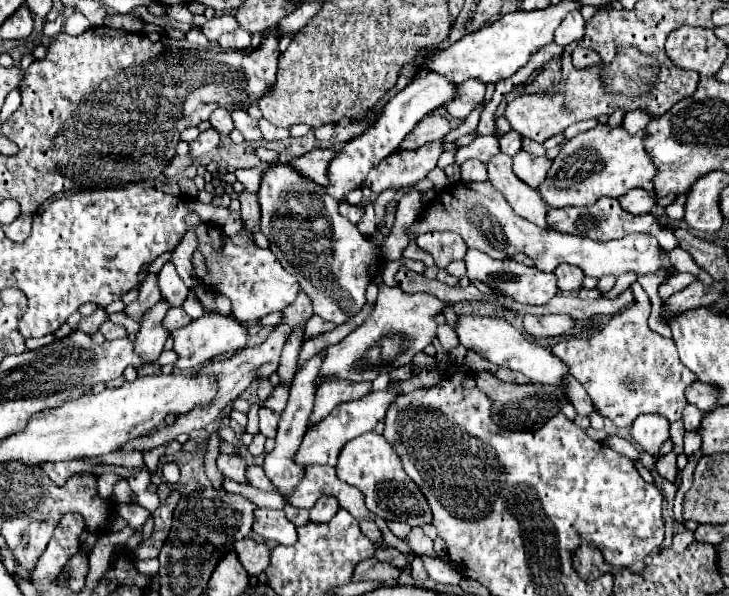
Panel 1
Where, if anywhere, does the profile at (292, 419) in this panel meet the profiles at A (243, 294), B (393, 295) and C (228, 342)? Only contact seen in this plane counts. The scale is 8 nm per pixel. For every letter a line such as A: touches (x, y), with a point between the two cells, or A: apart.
A: apart
B: touches (320, 367)
C: apart

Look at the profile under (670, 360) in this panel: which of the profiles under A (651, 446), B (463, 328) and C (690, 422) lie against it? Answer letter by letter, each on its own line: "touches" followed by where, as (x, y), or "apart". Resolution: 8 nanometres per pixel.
A: touches (650, 413)
B: touches (560, 359)
C: touches (683, 410)

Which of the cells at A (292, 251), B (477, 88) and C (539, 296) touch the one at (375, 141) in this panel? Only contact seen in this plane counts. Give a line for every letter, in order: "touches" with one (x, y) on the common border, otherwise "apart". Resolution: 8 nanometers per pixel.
A: touches (331, 195)
B: touches (454, 97)
C: apart

